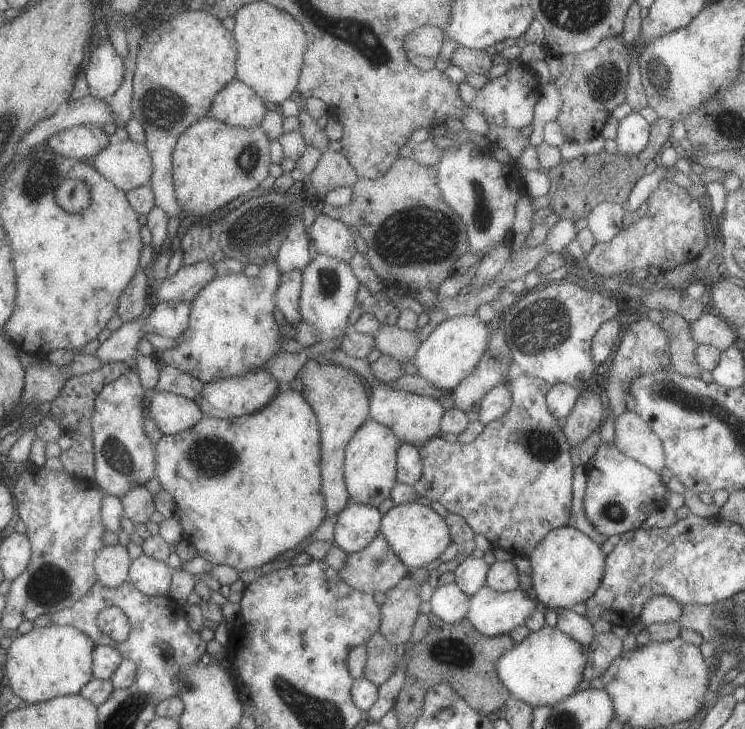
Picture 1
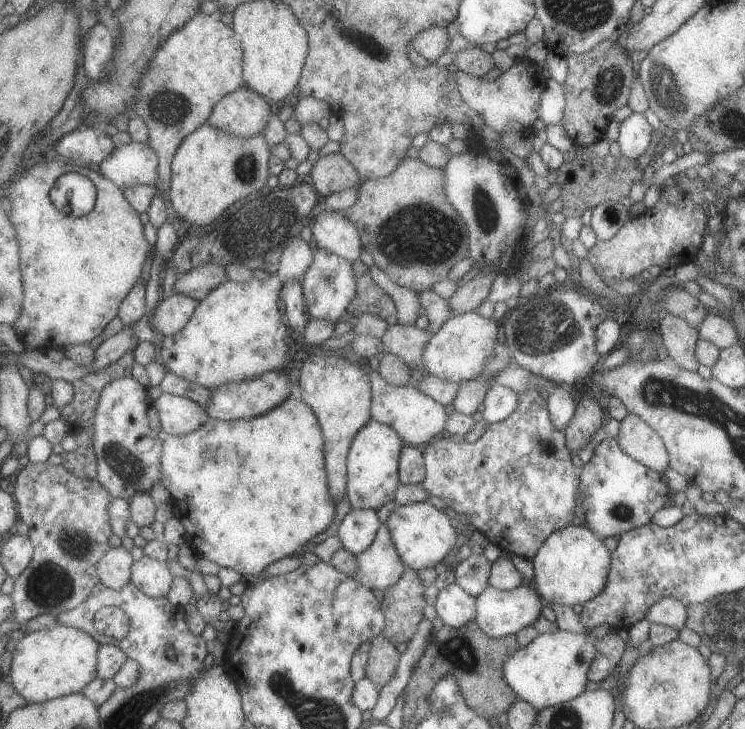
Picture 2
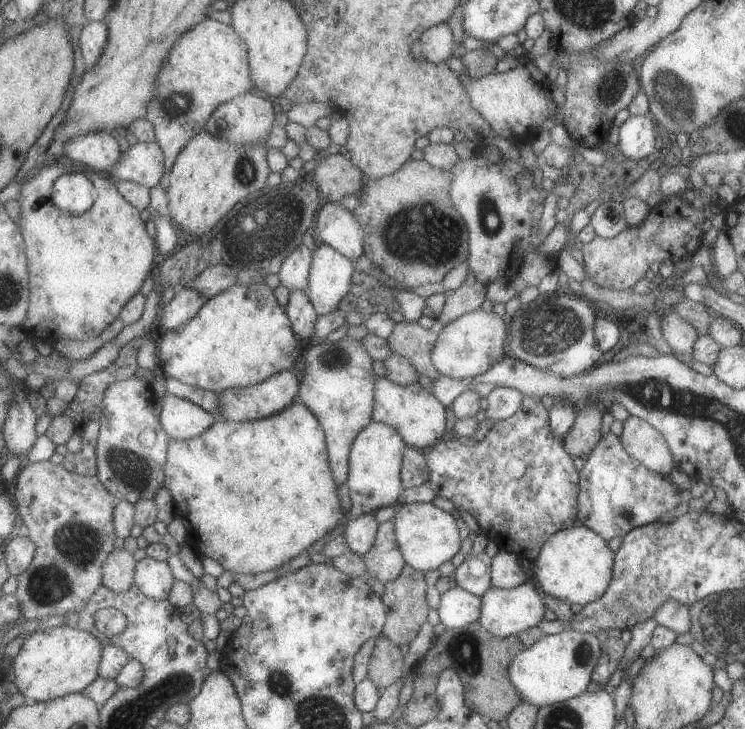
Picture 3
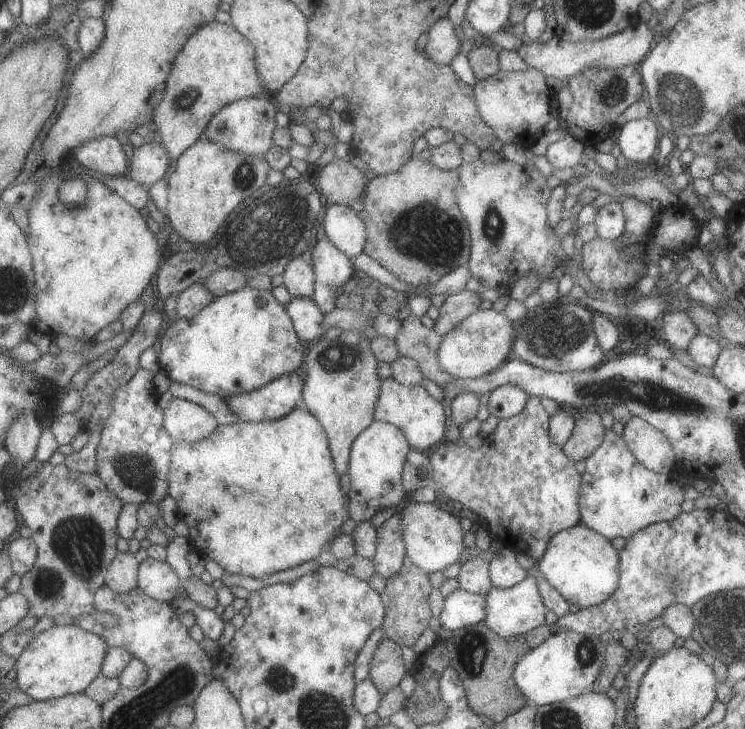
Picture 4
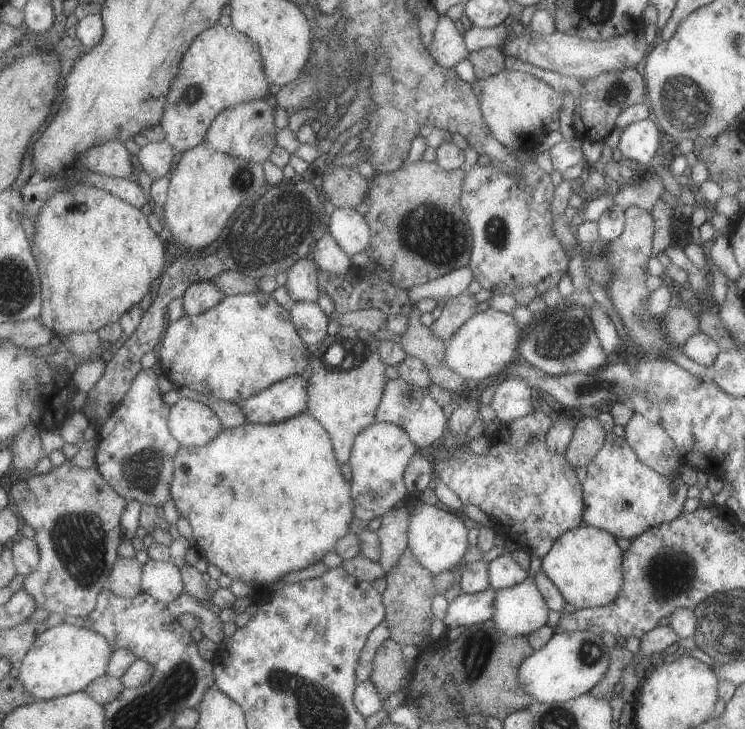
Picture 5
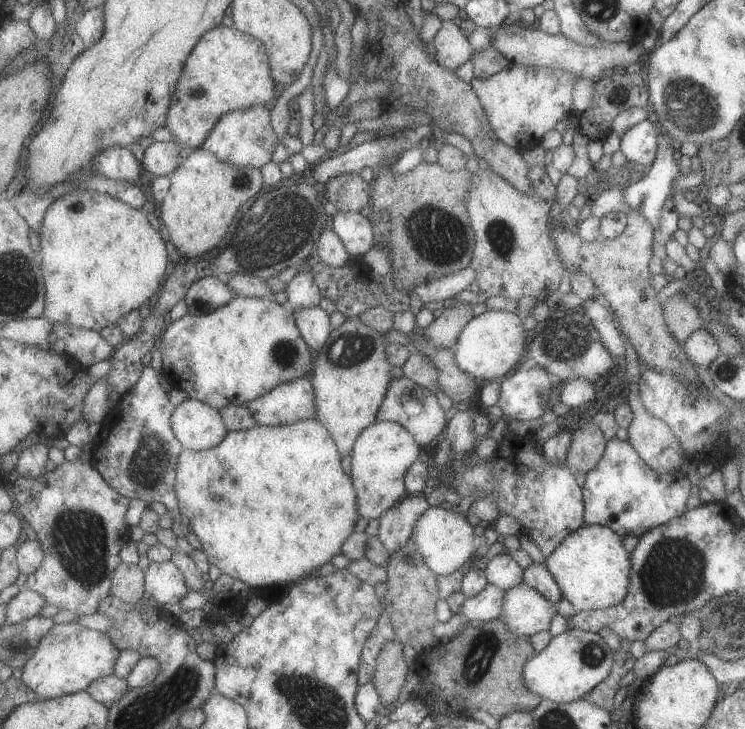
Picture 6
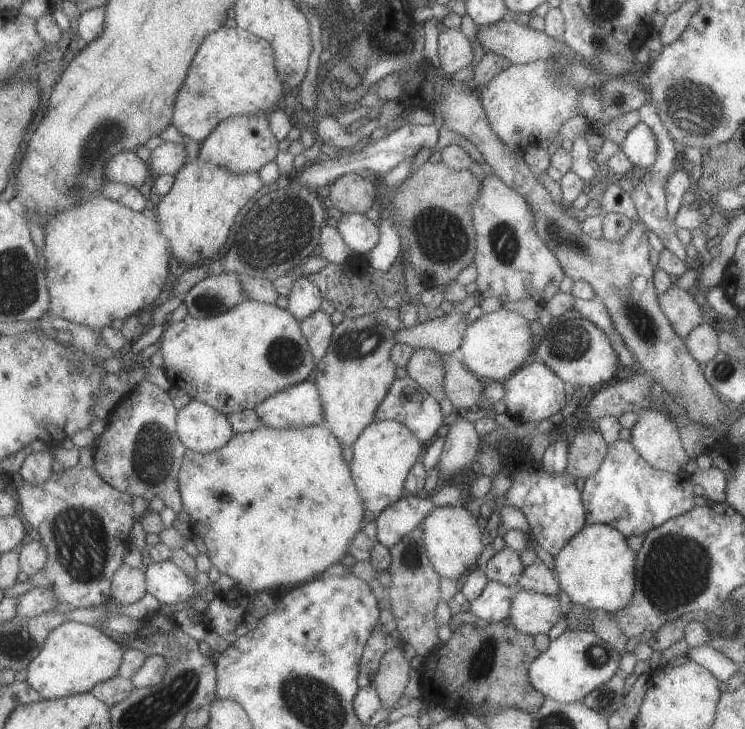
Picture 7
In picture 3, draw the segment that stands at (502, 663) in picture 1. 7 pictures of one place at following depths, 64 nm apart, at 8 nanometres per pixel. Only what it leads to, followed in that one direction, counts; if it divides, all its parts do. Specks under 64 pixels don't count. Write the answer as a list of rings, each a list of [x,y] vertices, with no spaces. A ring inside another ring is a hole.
[[[575,630],[541,637],[524,648],[508,665],[508,677],[523,700],[540,707],[558,703],[585,693],[590,676],[599,660],[601,644],[595,635]]]

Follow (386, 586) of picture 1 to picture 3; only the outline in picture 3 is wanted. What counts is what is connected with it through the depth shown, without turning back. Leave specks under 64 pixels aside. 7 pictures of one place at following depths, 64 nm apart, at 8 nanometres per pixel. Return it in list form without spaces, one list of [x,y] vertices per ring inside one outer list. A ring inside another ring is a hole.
[[[394,518],[380,525],[376,543],[364,559],[368,568],[367,575],[384,585],[401,576],[408,562],[397,540]]]

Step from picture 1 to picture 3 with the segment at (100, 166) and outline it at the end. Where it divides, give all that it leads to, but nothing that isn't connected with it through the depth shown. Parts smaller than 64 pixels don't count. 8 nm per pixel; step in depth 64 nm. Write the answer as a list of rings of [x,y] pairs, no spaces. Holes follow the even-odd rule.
[[[139,141],[124,152],[122,162],[113,170],[117,180],[135,181],[152,189],[163,178],[166,156],[158,142]]]

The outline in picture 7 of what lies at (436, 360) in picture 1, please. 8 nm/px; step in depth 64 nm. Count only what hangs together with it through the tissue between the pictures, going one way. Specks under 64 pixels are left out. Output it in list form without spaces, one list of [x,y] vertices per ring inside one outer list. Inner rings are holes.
[[[504,306],[495,312],[483,313],[479,320],[468,326],[458,355],[464,365],[486,383],[503,382],[503,378],[509,377],[511,372],[515,372],[531,356],[531,350],[533,350],[533,340],[531,340],[529,322],[519,312]]]

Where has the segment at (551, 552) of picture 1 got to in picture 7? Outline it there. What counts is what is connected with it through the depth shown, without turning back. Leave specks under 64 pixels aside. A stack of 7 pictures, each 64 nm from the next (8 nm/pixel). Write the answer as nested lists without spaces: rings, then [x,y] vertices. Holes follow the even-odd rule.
[[[601,523],[585,524],[554,556],[553,572],[558,586],[567,594],[571,603],[608,612],[627,606],[634,593],[635,553],[627,545],[626,539],[612,526]]]

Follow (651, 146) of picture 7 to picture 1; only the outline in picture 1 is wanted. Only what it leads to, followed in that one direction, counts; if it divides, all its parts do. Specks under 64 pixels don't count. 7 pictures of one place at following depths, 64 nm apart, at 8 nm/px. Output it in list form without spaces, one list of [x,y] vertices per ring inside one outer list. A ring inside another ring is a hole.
[[[632,112],[618,120],[614,141],[618,153],[625,156],[640,153],[650,137],[651,116],[648,113]]]

